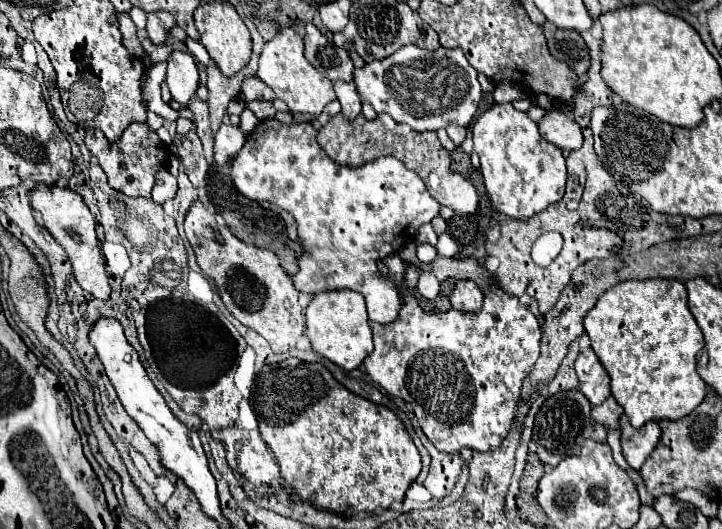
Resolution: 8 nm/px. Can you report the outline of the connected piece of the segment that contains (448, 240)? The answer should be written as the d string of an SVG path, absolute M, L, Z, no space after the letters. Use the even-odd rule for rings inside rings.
M442 233L440 239L438 239L438 255L454 257L456 251L458 251L458 243L448 233Z

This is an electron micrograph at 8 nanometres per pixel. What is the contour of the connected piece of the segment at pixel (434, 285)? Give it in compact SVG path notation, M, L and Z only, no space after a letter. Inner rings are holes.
M421 273L416 287L418 293L430 301L433 301L440 293L440 283L431 273Z

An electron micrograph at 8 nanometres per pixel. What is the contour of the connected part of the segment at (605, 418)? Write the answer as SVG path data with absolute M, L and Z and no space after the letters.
M608 397L598 407L592 407L592 419L598 421L598 423L602 423L608 429L618 429L620 427L620 415L622 413L624 413L622 407L612 397Z

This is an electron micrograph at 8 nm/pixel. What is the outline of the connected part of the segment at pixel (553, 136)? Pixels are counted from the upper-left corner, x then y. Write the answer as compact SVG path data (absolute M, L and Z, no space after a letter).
M548 109L546 115L538 121L538 129L548 143L560 147L562 151L574 151L582 147L580 125L558 109Z

